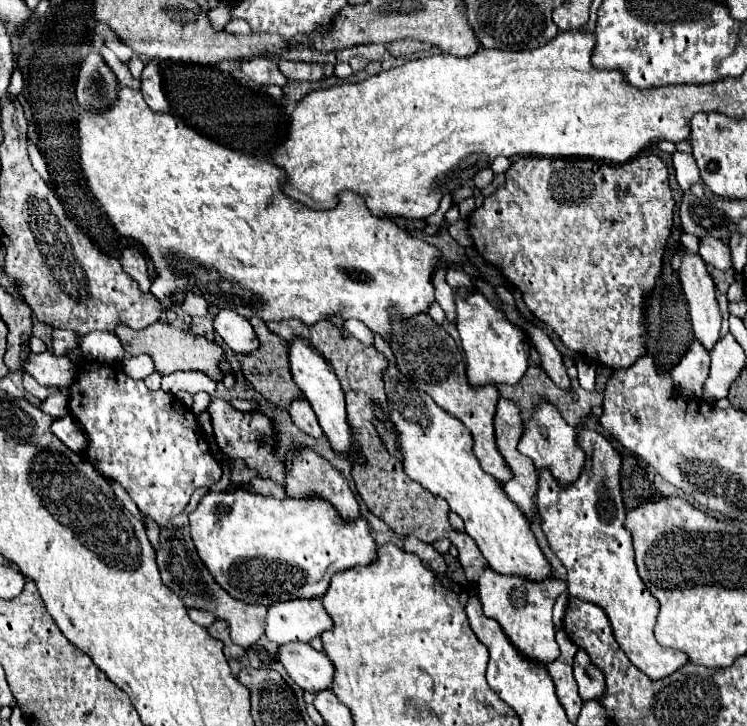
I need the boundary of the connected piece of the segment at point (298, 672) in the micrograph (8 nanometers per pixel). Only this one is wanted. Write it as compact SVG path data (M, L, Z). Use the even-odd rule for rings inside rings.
M305 642L281 644L275 652L275 658L287 674L307 692L317 692L329 688L333 680L333 664L323 652L313 650Z

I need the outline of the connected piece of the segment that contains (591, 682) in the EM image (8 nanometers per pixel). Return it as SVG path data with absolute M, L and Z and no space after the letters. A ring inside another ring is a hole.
M583 648L575 656L575 680L583 700L601 700L605 696L605 676Z

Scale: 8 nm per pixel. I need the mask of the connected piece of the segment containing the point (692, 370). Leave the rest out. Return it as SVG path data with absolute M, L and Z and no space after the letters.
M693 342L689 352L671 370L673 386L685 398L691 398L691 400L701 398L707 376L709 376L709 352L699 342Z

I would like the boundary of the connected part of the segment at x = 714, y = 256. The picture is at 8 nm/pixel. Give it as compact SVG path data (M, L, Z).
M703 236L699 240L699 254L713 268L719 268L719 270L729 270L731 268L729 248L723 240L717 240L713 236Z

